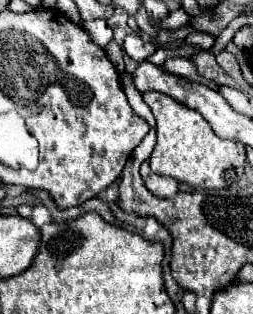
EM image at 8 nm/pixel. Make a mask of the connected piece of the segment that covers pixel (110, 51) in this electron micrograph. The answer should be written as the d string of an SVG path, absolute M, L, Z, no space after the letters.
M111 40L111 42L105 46L105 52L107 52L107 58L111 60L111 64L115 64L117 72L123 74L125 70L123 70L123 50L121 50L121 46L119 46L115 40Z

